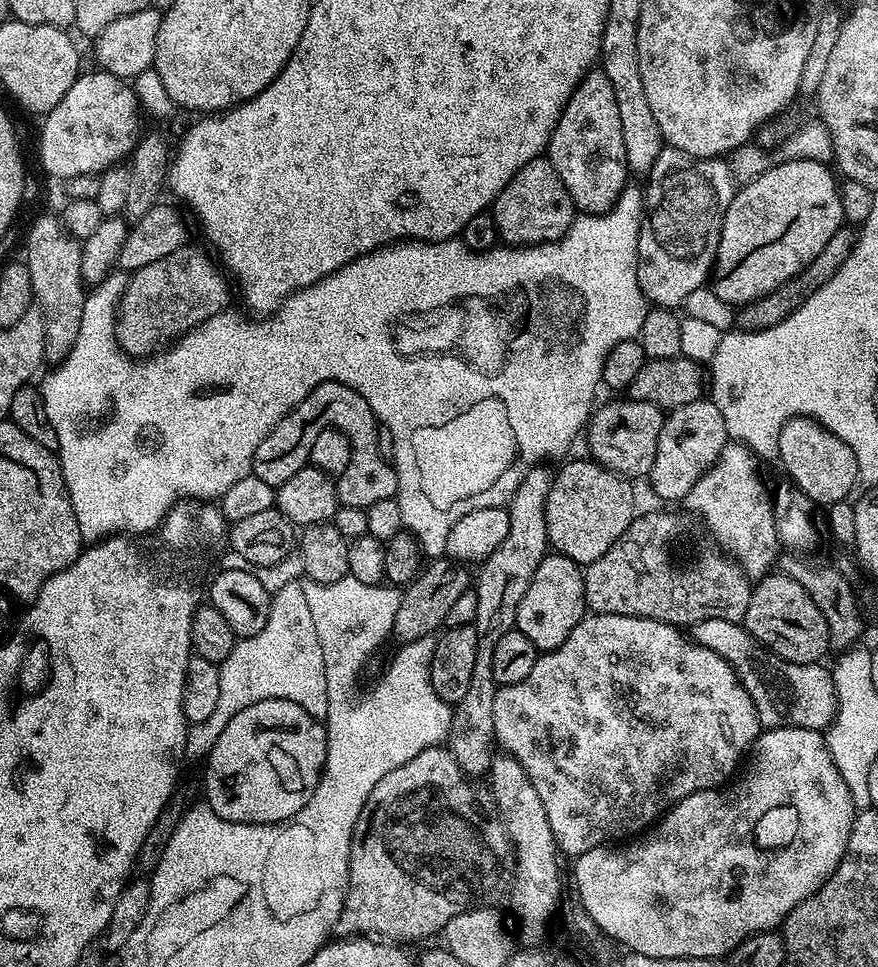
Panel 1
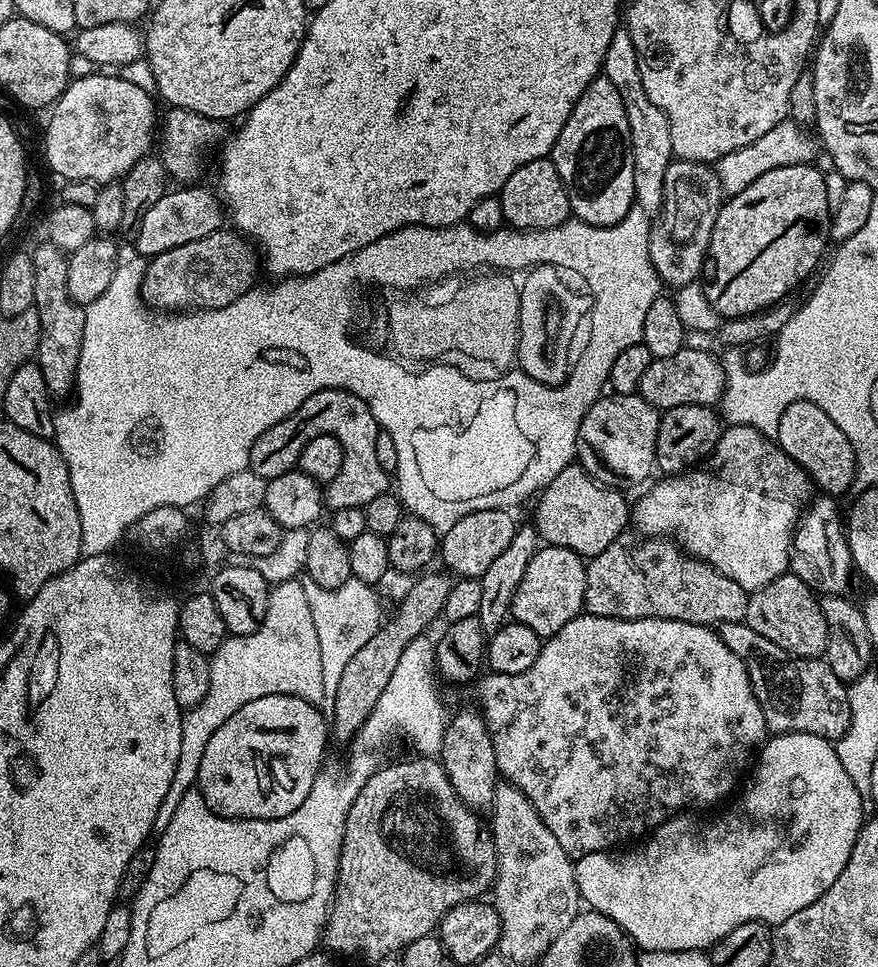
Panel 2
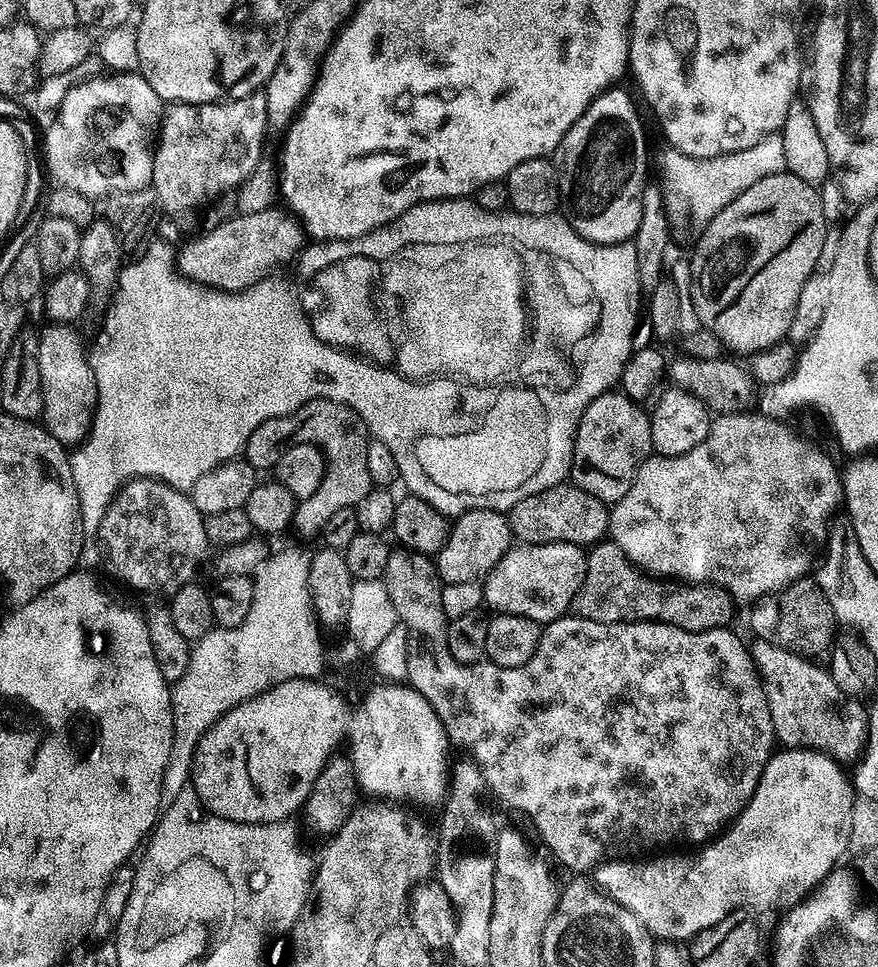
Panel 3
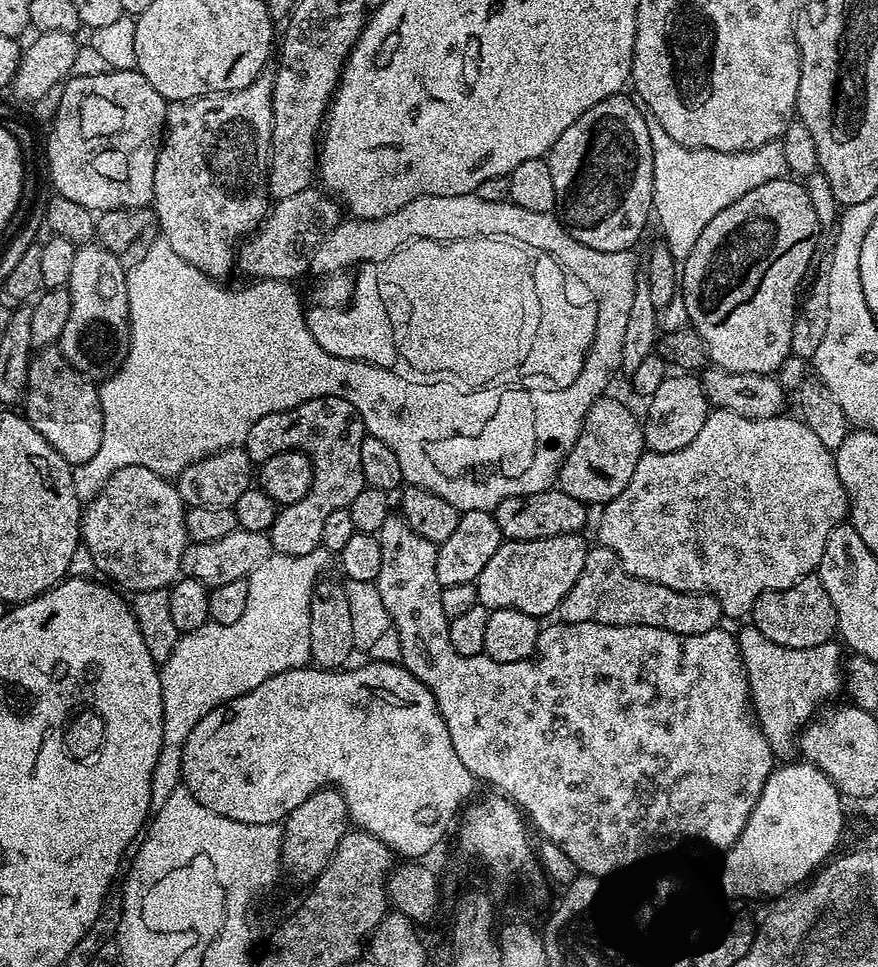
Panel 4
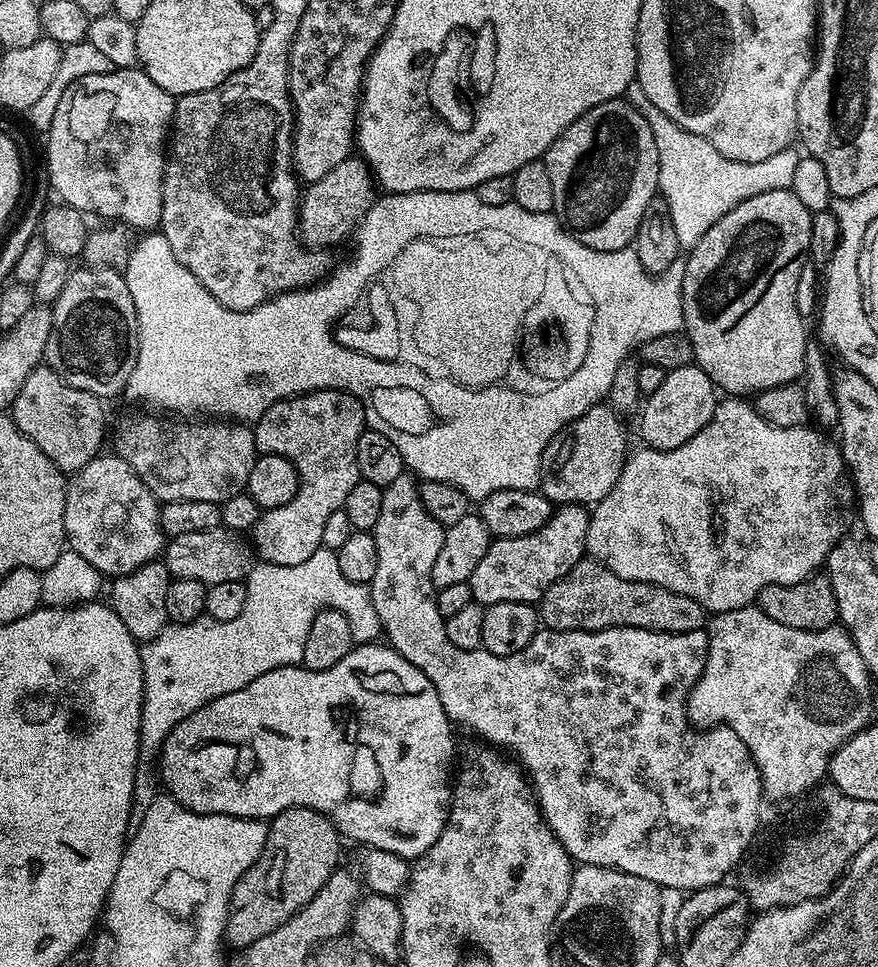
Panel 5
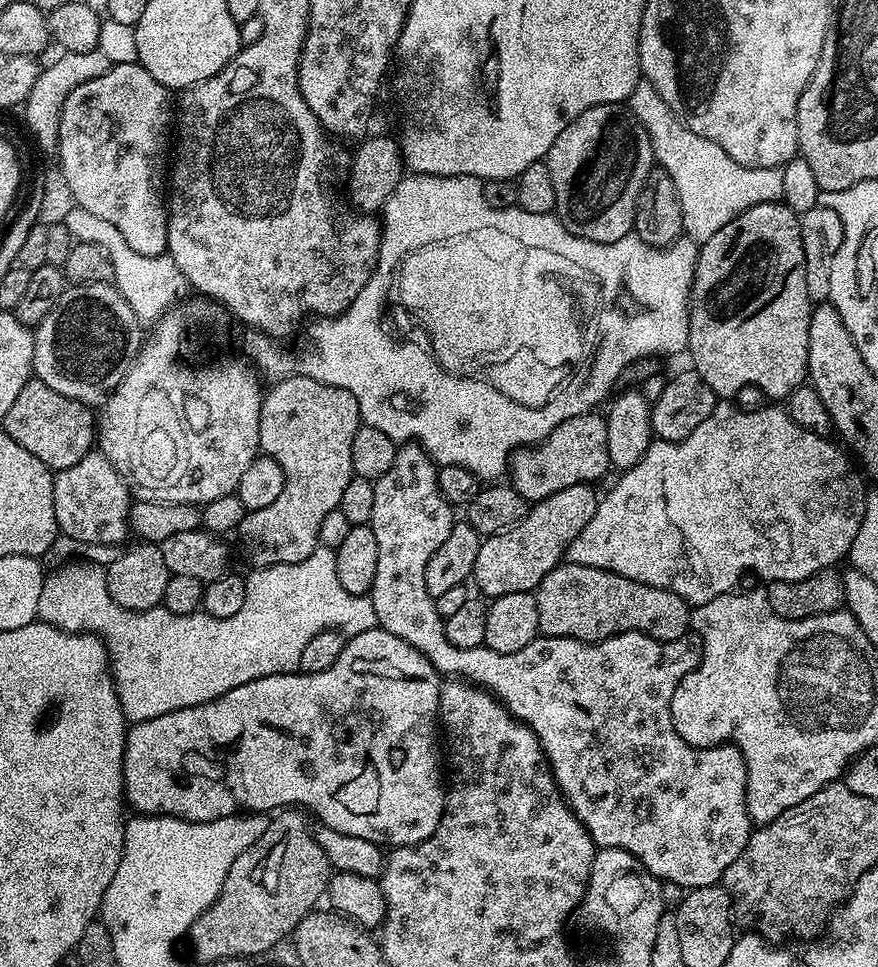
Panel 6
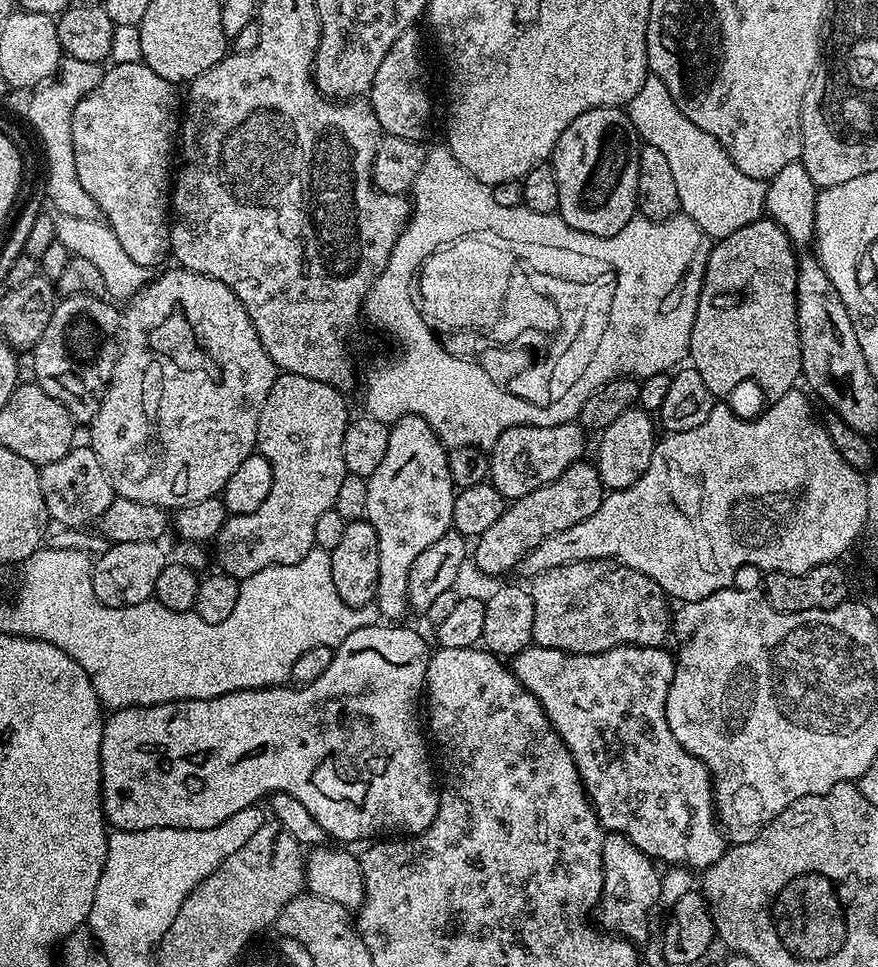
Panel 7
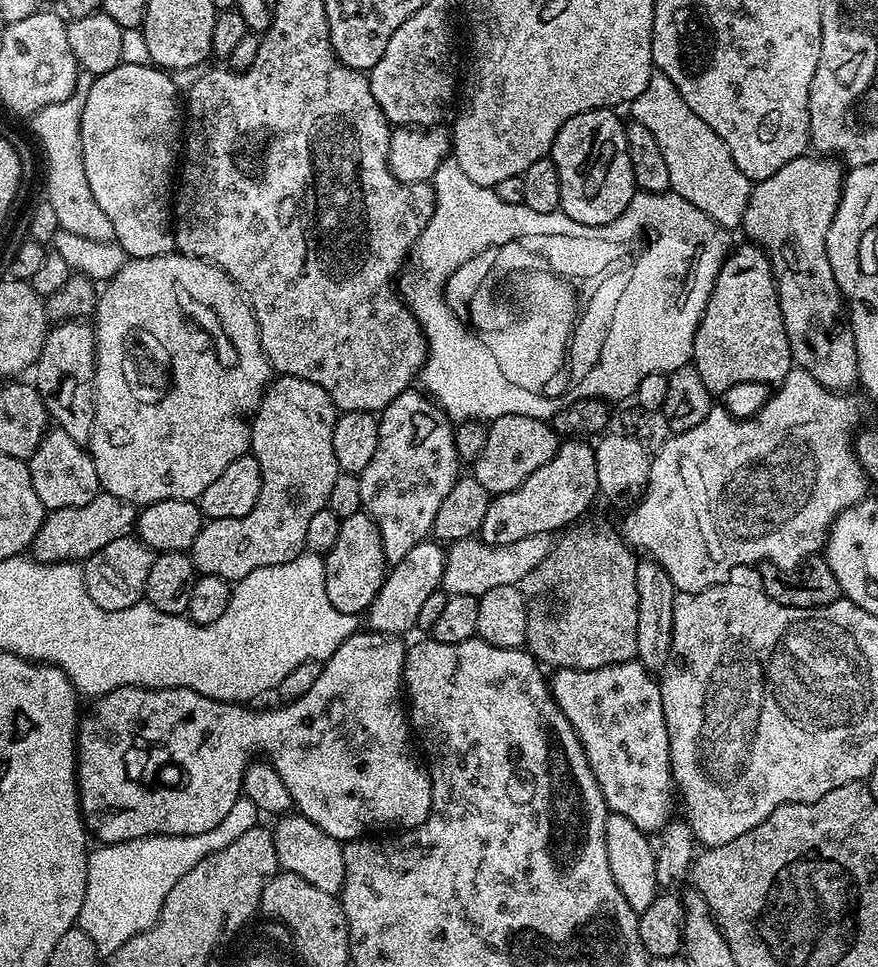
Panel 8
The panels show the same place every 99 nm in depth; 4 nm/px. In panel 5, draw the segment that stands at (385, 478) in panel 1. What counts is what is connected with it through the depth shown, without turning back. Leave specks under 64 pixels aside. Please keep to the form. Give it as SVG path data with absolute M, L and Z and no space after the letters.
M328 388L324 392L308 392L304 396L292 396L288 400L279 400L270 406L262 414L260 420L255 421L254 435L256 437L256 450L260 454L278 454L286 458L298 470L300 475L300 485L304 488L304 504L312 500L324 500L324 521L330 519L330 514L338 510L336 504L343 508L346 497L350 495L350 490L360 478L358 470L358 438L366 430L364 422L364 411L356 396L351 396L349 392L339 392L333 388Z

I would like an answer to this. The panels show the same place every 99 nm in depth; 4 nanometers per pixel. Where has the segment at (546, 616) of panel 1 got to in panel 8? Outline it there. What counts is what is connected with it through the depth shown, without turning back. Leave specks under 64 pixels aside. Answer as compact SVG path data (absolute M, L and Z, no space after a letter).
M584 438L565 439L554 458L534 470L515 492L489 499L479 539L486 544L513 544L520 538L530 538L530 534L559 533L579 521L576 519L598 500L599 491L595 447Z

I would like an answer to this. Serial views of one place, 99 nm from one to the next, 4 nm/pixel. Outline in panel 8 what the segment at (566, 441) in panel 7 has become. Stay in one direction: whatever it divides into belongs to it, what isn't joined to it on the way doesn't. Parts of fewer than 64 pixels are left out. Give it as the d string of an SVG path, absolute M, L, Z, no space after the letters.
M506 414L491 421L487 430L486 446L482 446L482 454L474 462L474 475L492 496L515 492L522 486L522 482L526 482L526 478L530 478L530 474L534 474L534 470L546 466L546 462L554 458L562 443L561 437L557 436L548 420L522 414Z

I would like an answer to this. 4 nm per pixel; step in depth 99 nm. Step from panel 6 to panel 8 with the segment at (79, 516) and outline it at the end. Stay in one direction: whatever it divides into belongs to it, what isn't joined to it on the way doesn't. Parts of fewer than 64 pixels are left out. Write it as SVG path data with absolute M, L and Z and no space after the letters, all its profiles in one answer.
M52 426L45 432L38 450L27 460L27 466L30 470L30 482L34 482L34 491L38 493L38 498L44 504L45 509L55 510L57 508L70 508L72 506L86 506L94 502L94 498L100 495L102 489L98 470L92 461L91 451L83 444L76 444L66 430Z

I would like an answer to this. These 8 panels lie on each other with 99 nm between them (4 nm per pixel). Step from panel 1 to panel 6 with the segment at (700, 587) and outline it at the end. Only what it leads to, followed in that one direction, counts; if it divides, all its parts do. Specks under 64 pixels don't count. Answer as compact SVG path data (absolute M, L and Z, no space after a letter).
M561 562L536 589L538 622L545 636L565 636L595 642L619 632L645 632L655 640L673 640L689 635L690 605L678 594L642 582L622 578L601 568Z

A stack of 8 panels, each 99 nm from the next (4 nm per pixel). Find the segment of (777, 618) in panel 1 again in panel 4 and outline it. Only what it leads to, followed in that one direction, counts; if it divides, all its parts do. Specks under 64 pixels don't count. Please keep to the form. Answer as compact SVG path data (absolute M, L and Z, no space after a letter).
M819 575L804 576L789 588L764 592L752 604L751 627L759 630L770 642L783 648L813 648L829 643L837 635L836 607L826 594Z

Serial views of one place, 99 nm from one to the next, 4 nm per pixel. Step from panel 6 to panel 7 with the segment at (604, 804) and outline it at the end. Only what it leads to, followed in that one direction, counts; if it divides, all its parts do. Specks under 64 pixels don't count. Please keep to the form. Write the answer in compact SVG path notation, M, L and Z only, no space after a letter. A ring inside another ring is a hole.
M403 416L389 427L386 455L378 465L378 470L367 477L366 484L368 489L364 492L363 515L378 534L378 586L374 603L379 606L385 621L400 622L410 612L408 587L414 561L418 559L418 554L422 554L422 550L426 550L426 546L434 546L434 542L438 542L438 538L445 536L452 528L457 489L452 487L444 443L421 416ZM621 644L619 648L611 648L598 654L574 654L563 652L553 648L537 648L529 646L514 657L511 657L510 667L516 677L522 682L526 690L538 698L538 702L544 707L544 713L550 718L552 729L564 740L564 744L570 750L574 762L578 766L578 774L581 782L584 783L584 790L592 802L592 808L596 811L596 817L600 819L600 827L608 832L622 834L638 850L642 850L653 861L665 860L668 866L683 866L691 870L703 870L708 868L726 851L726 836L722 831L717 819L714 801L712 798L712 776L708 773L708 767L698 758L691 756L683 746L674 738L670 730L670 722L666 718L666 698L670 690L670 682L674 678L676 662L673 653L667 652L667 647L638 648L634 644Z

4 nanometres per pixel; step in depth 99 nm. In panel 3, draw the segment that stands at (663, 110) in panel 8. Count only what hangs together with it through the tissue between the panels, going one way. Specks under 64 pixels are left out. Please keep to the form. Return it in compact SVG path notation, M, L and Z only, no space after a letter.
M771 132L762 142L754 142L746 150L734 150L734 154L722 154L718 158L690 158L675 150L668 150L664 156L664 180L662 191L664 205L668 207L669 217L684 220L688 212L692 215L692 224L696 230L703 230L708 223L738 194L746 194L754 182L762 182L762 178L770 178L774 174L785 171L785 147L782 146L780 132Z

